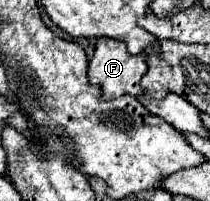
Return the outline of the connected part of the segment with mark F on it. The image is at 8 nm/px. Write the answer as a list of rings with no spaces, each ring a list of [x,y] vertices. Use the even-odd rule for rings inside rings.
[[[100,37],[88,65],[88,77],[102,87],[102,99],[142,95],[140,77],[148,71],[144,55],[130,55],[122,41]]]

